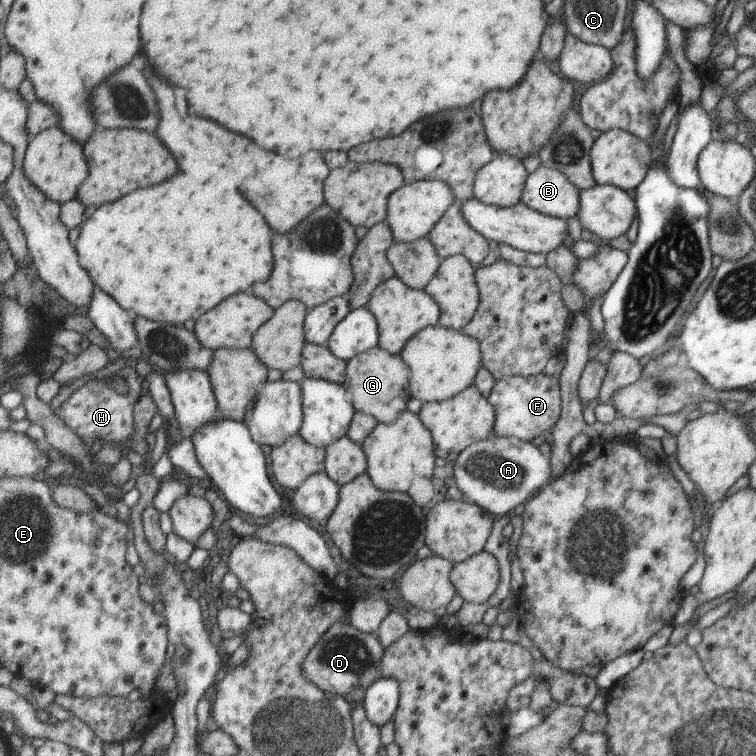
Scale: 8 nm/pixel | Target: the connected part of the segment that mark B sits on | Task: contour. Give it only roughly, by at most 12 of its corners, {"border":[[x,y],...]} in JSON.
{"border":[[529,173],[520,202],[550,217],[576,217],[580,189],[564,173]]}

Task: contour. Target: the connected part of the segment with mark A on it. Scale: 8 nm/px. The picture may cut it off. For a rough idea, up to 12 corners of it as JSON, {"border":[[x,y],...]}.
{"border":[[495,433],[453,461],[464,498],[499,518],[550,476],[530,442]]}

